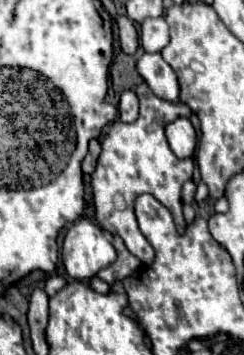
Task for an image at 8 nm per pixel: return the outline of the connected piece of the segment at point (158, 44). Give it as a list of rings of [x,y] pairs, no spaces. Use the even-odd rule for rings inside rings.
[[[149,17],[141,23],[141,47],[145,51],[161,51],[169,43],[169,27],[163,17]]]

